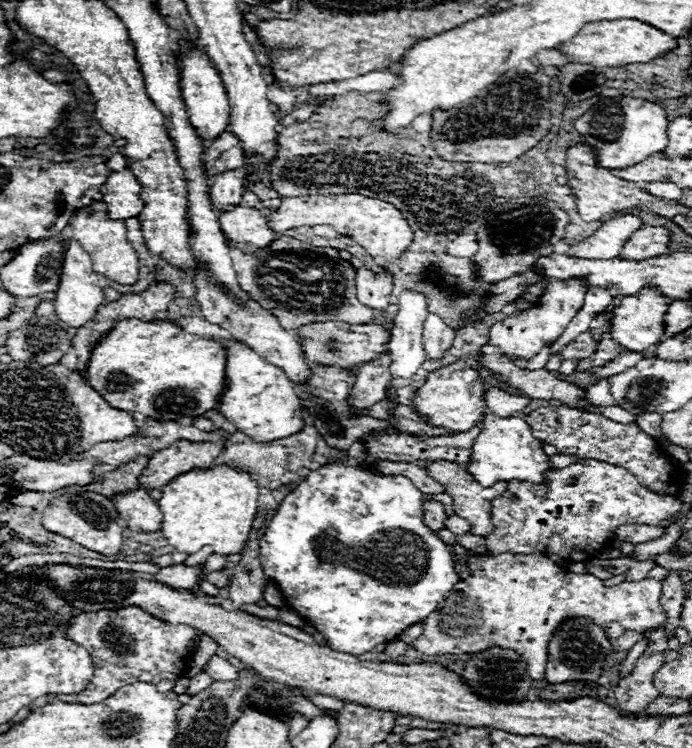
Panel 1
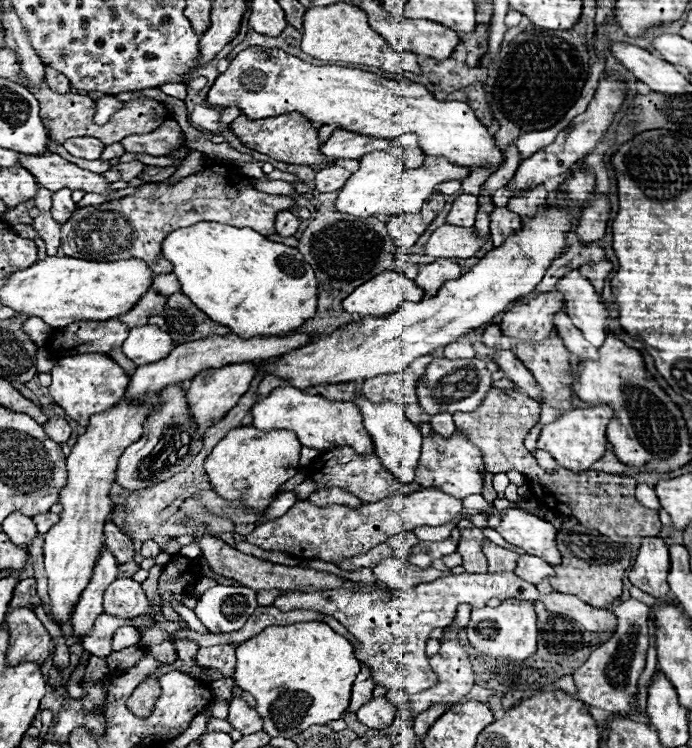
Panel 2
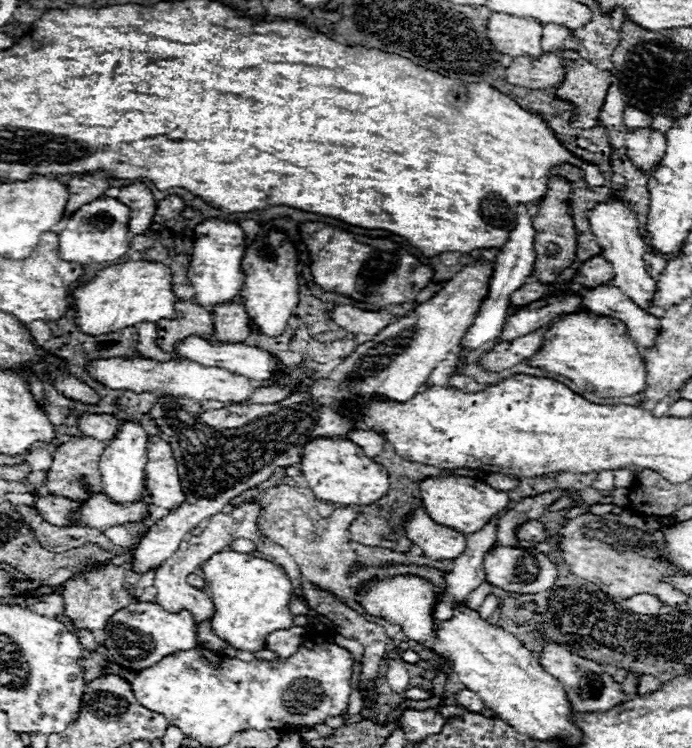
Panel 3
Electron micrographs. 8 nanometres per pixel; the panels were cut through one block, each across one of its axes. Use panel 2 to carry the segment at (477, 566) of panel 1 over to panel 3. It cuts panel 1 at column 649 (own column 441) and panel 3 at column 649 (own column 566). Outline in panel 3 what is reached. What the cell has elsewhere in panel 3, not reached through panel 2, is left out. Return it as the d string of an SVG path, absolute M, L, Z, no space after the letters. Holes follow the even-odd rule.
M636 594L636 596L628 598L628 600L622 600L622 606L636 612L636 614L654 616L662 608L662 602L652 594Z

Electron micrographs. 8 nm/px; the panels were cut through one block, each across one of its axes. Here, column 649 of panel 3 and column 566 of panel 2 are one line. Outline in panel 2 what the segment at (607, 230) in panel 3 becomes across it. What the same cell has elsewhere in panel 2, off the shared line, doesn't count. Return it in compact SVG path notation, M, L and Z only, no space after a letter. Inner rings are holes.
M572 270L568 276L558 280L556 290L564 296L564 308L574 326L584 332L586 340L590 340L594 346L600 346L606 338L604 320L608 312L592 284L580 276L580 270Z

